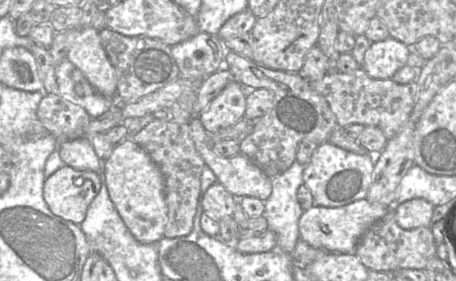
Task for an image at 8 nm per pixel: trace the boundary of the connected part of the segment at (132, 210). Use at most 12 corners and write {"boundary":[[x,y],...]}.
{"boundary":[[132,140],[102,162],[109,197],[143,244],[164,237],[164,177]]}

